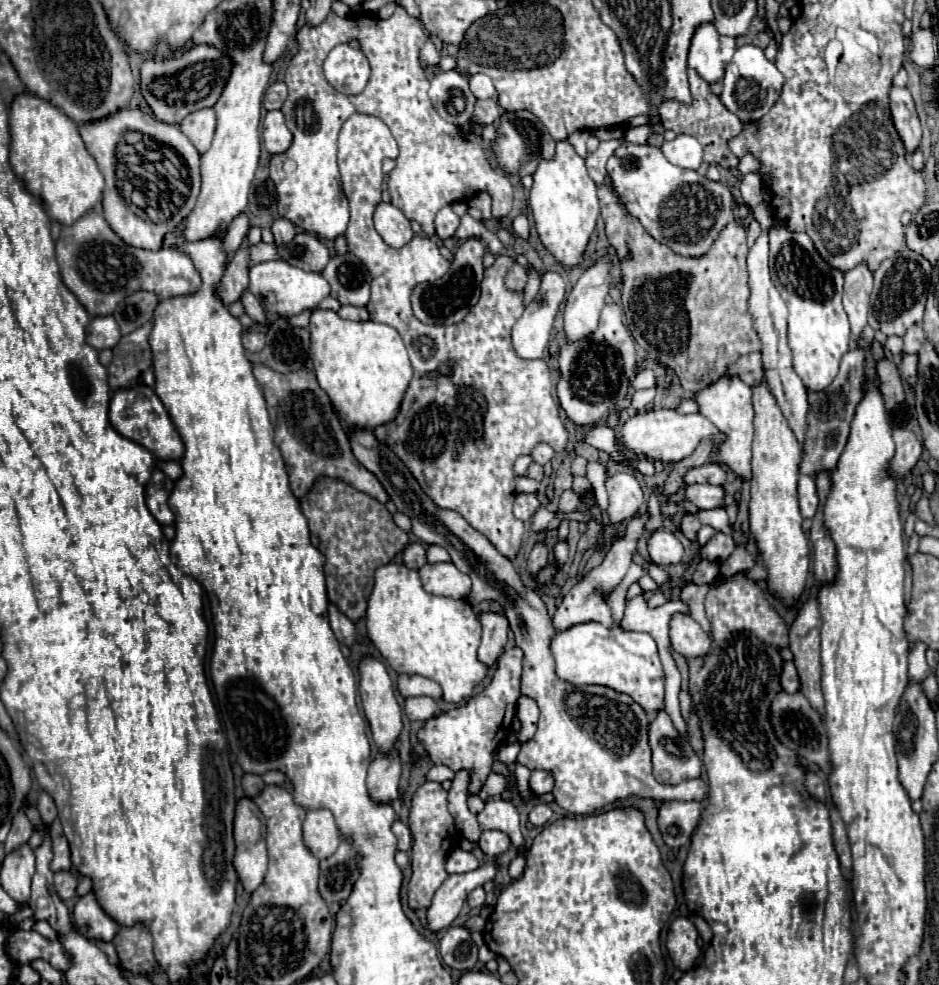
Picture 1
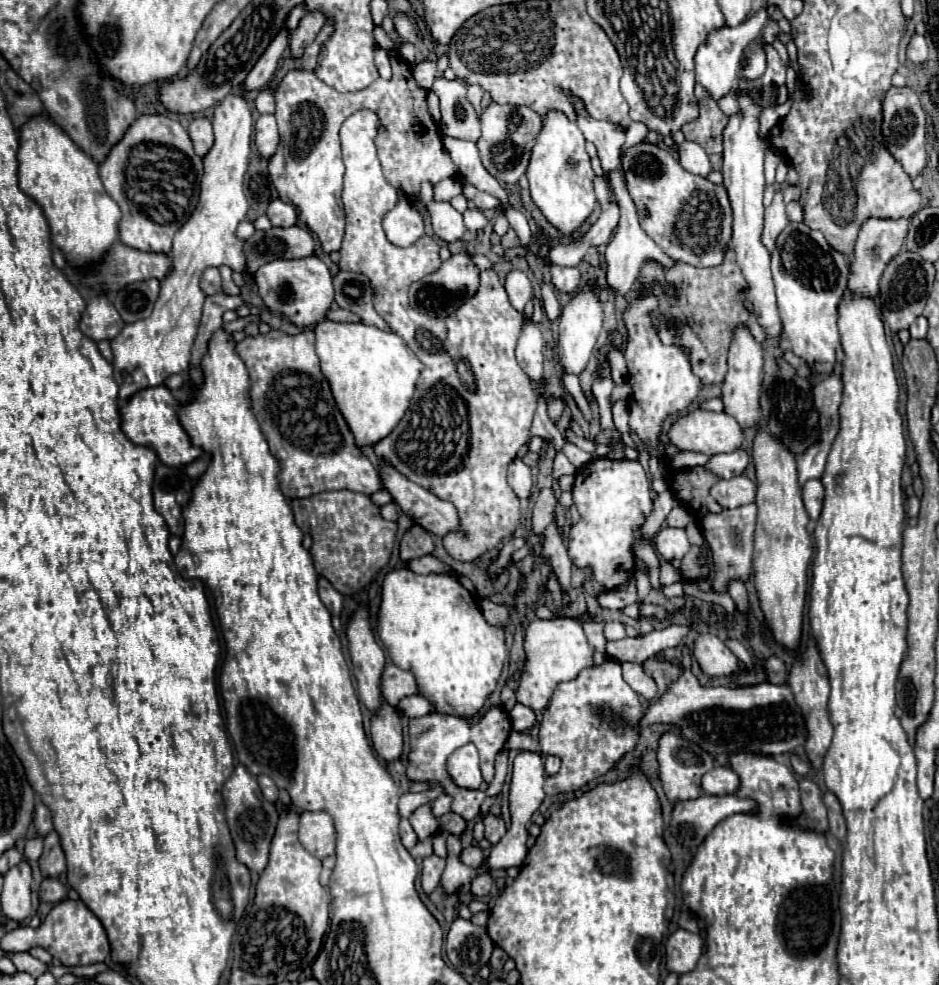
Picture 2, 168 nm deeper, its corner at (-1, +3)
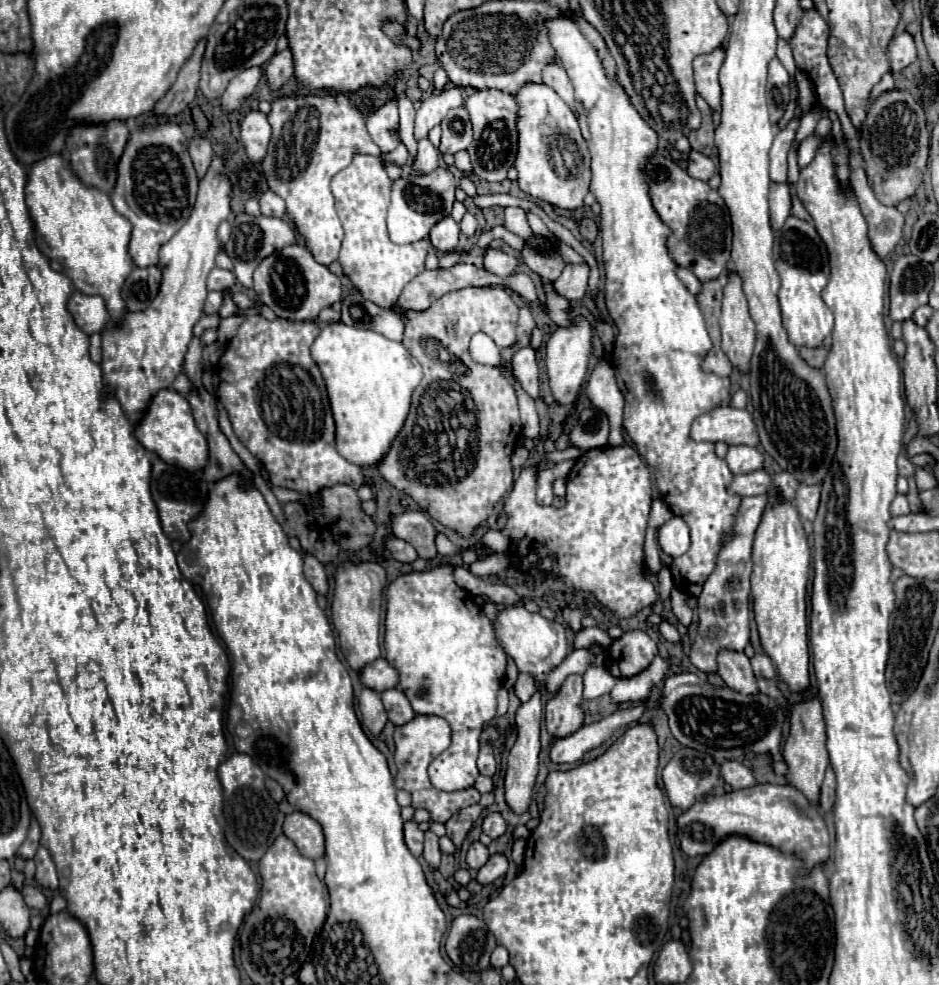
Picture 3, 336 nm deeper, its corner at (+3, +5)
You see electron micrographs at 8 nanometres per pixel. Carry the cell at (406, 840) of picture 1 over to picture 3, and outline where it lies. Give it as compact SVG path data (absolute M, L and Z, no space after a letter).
M405 821L405 843L415 857L423 853L423 831L415 821Z

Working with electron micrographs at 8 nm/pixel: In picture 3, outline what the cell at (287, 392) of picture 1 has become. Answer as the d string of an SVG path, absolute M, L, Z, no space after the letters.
M261 315L247 317L237 335L229 341L215 369L221 379L217 397L223 401L239 441L265 467L271 487L285 487L299 493L317 493L325 487L343 483L359 489L365 483L363 469L341 457L335 449L335 421L331 405L319 367L309 353L309 347L317 335L319 327L313 321L267 321Z

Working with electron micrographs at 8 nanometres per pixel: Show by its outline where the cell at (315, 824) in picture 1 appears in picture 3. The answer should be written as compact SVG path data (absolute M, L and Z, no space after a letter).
M295 811L287 815L283 823L283 833L297 845L301 855L309 859L319 859L325 855L325 835L323 827L307 813Z

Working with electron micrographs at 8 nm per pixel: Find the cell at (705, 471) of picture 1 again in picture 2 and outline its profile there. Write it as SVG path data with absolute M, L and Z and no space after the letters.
M737 449L733 453L721 453L721 455L715 455L705 467L719 475L721 479L729 479L729 477L735 477L735 475L741 475L749 465L749 455L747 451L743 449Z

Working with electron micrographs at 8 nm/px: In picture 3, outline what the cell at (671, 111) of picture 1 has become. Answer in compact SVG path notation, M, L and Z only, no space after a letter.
M697 95L697 107L703 115L703 123L701 123L699 129L691 131L687 135L687 139L689 139L691 147L695 147L695 151L709 155L711 149L713 149L713 131L715 131L715 125L713 125L713 119L711 119L711 107L707 105L707 101L701 95Z

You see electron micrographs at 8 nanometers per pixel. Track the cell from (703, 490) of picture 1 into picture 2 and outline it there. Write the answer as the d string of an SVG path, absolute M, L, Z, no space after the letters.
M737 475L733 479L721 479L713 489L711 495L715 497L715 501L725 507L725 509L733 509L733 507L741 507L747 503L755 501L755 491L757 485L755 481L747 479L745 475Z

